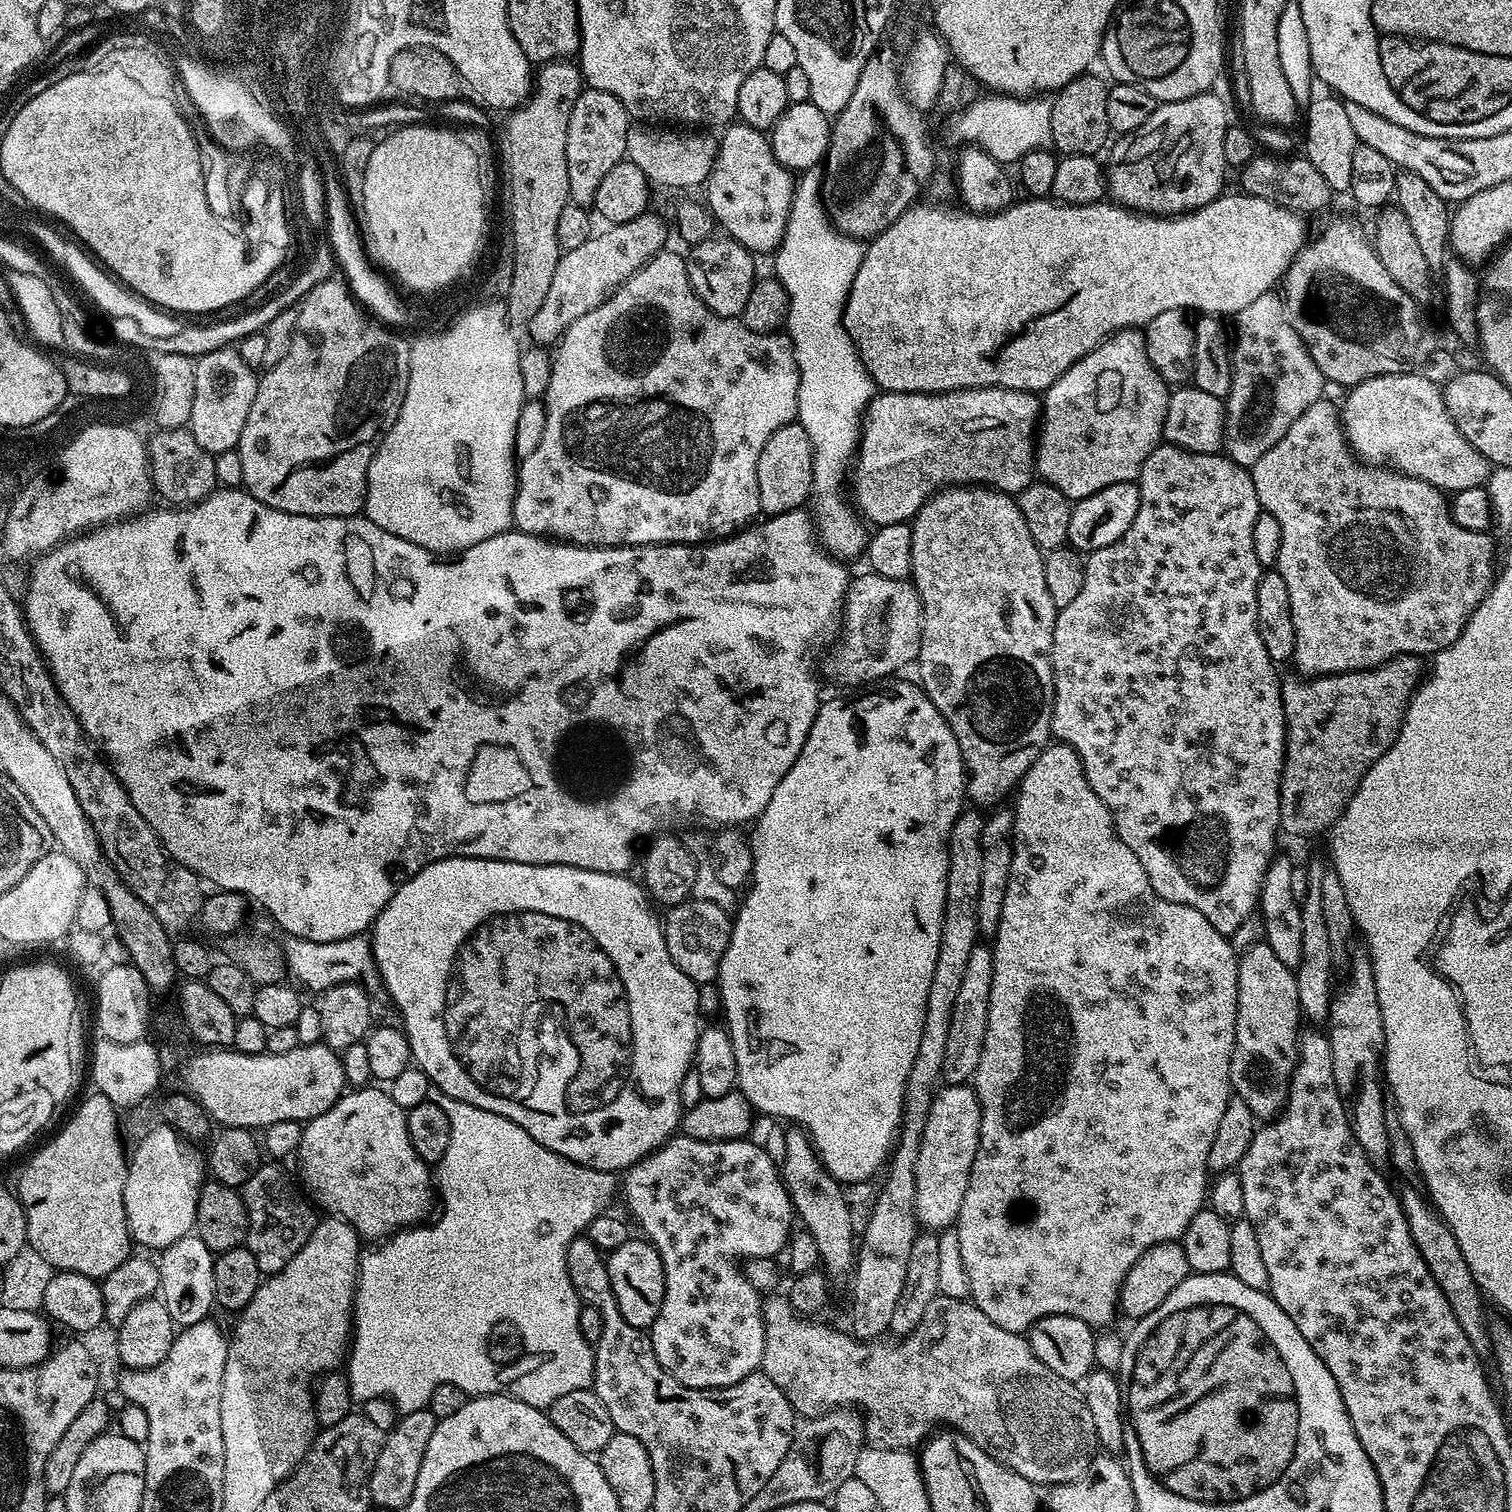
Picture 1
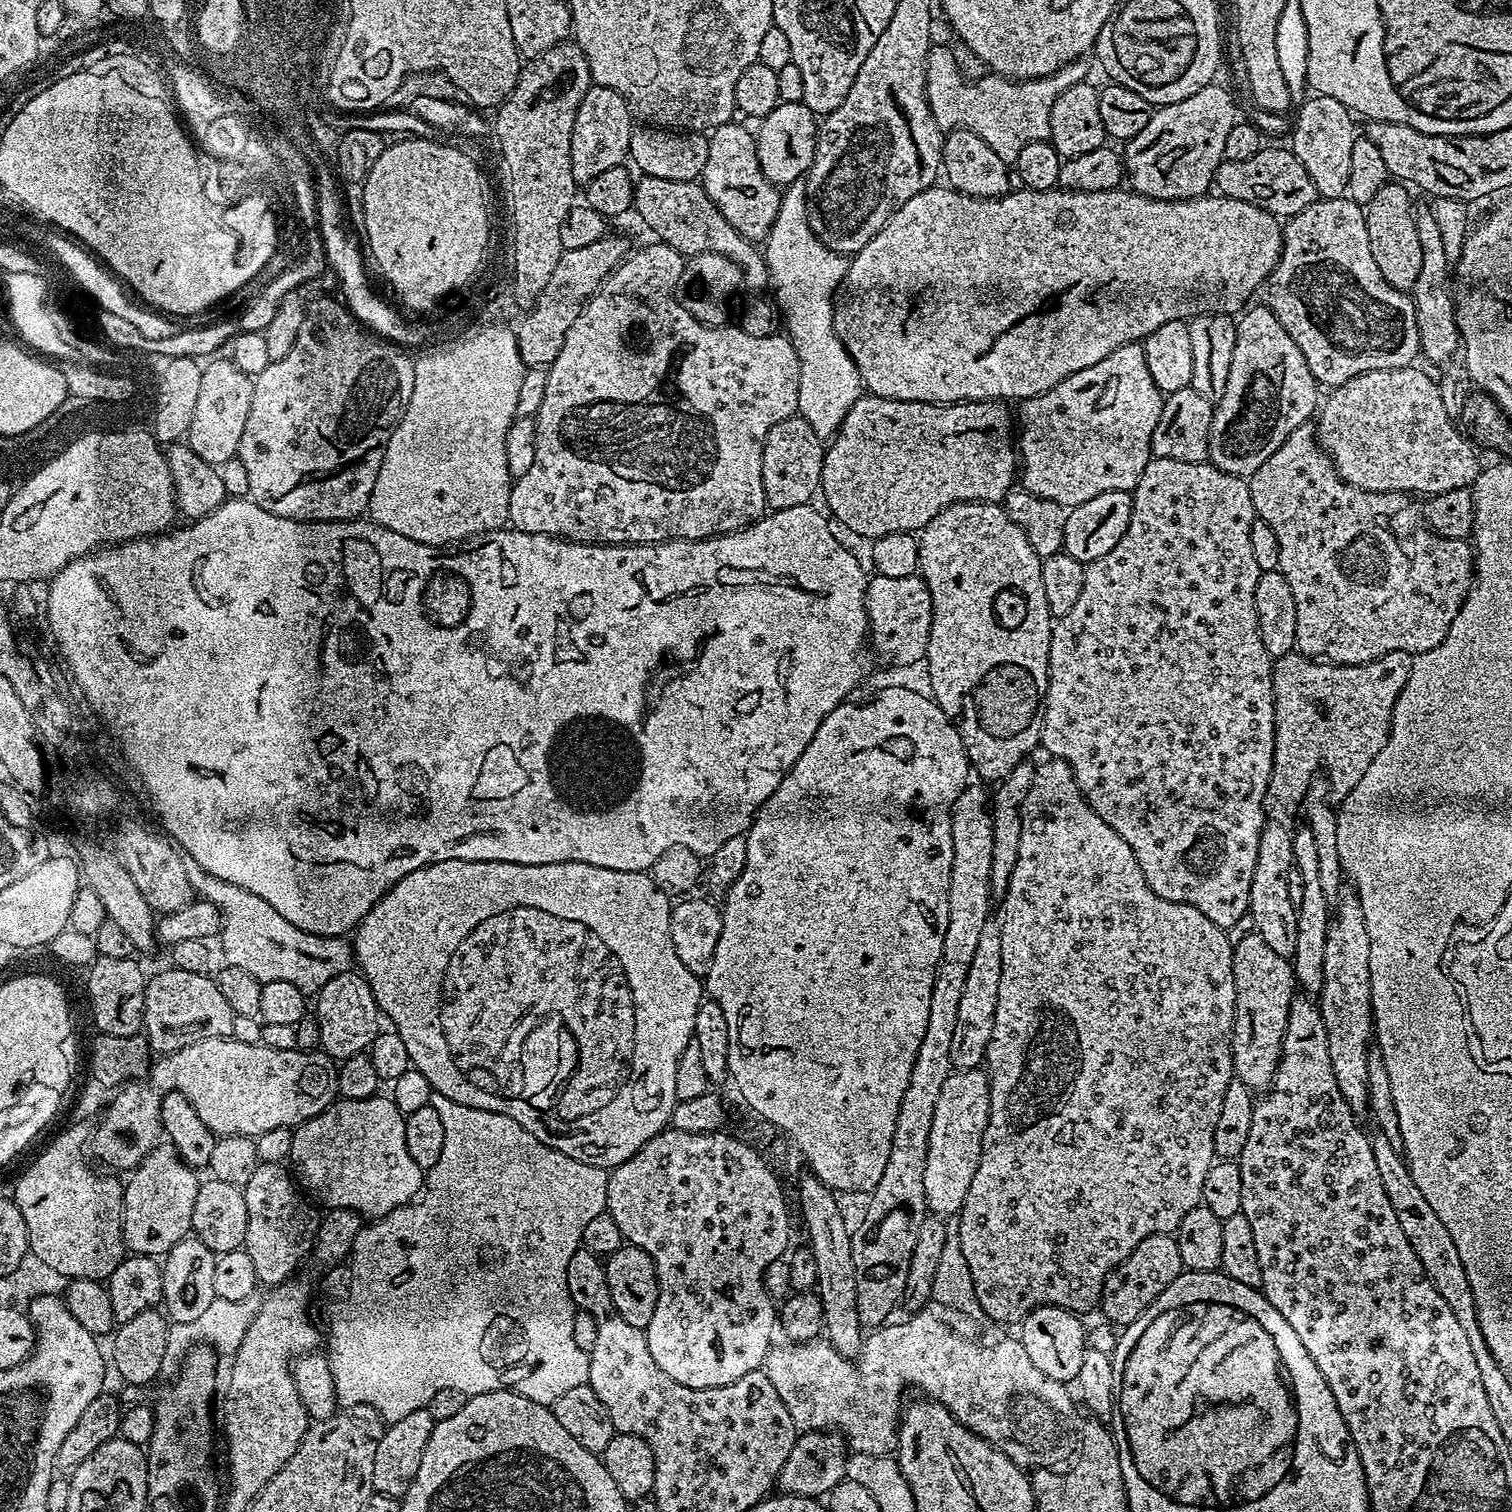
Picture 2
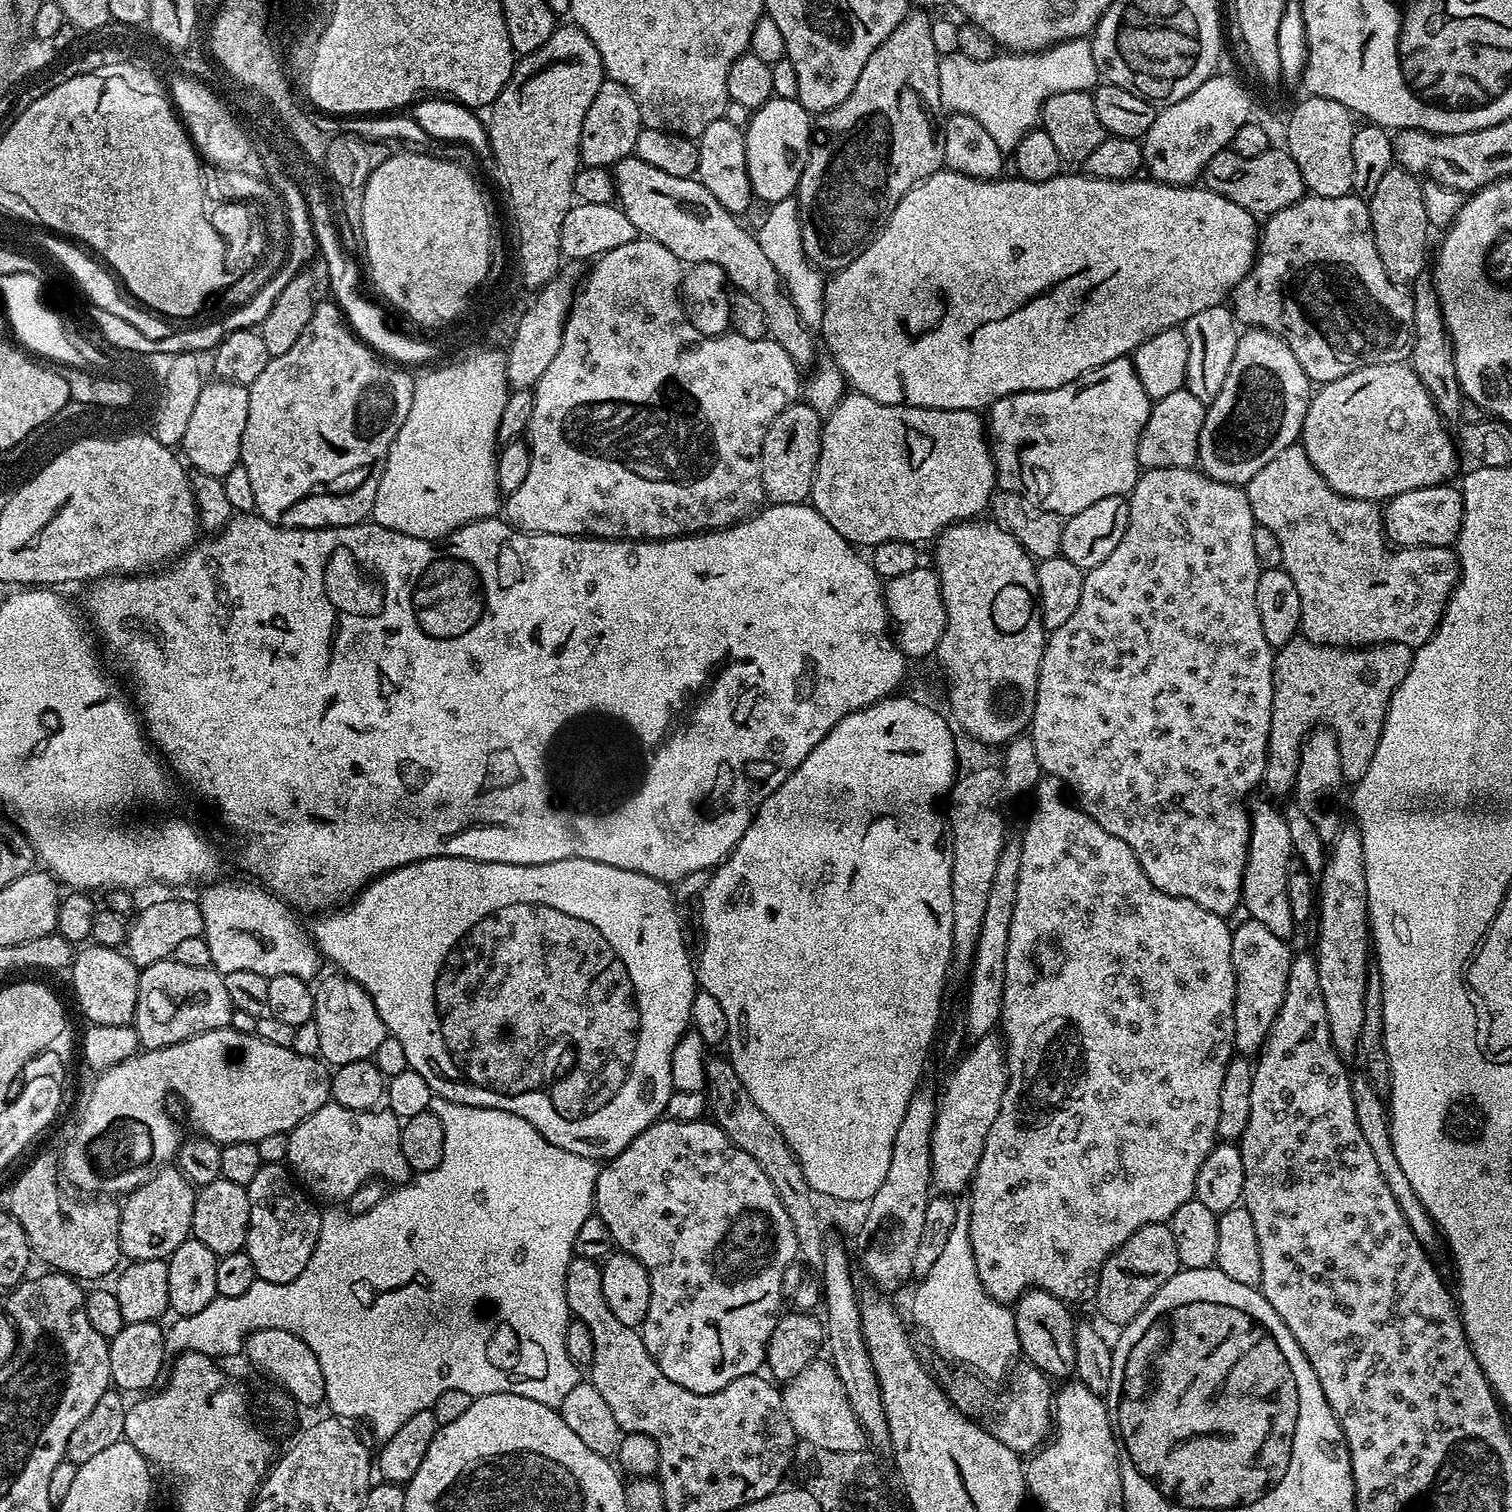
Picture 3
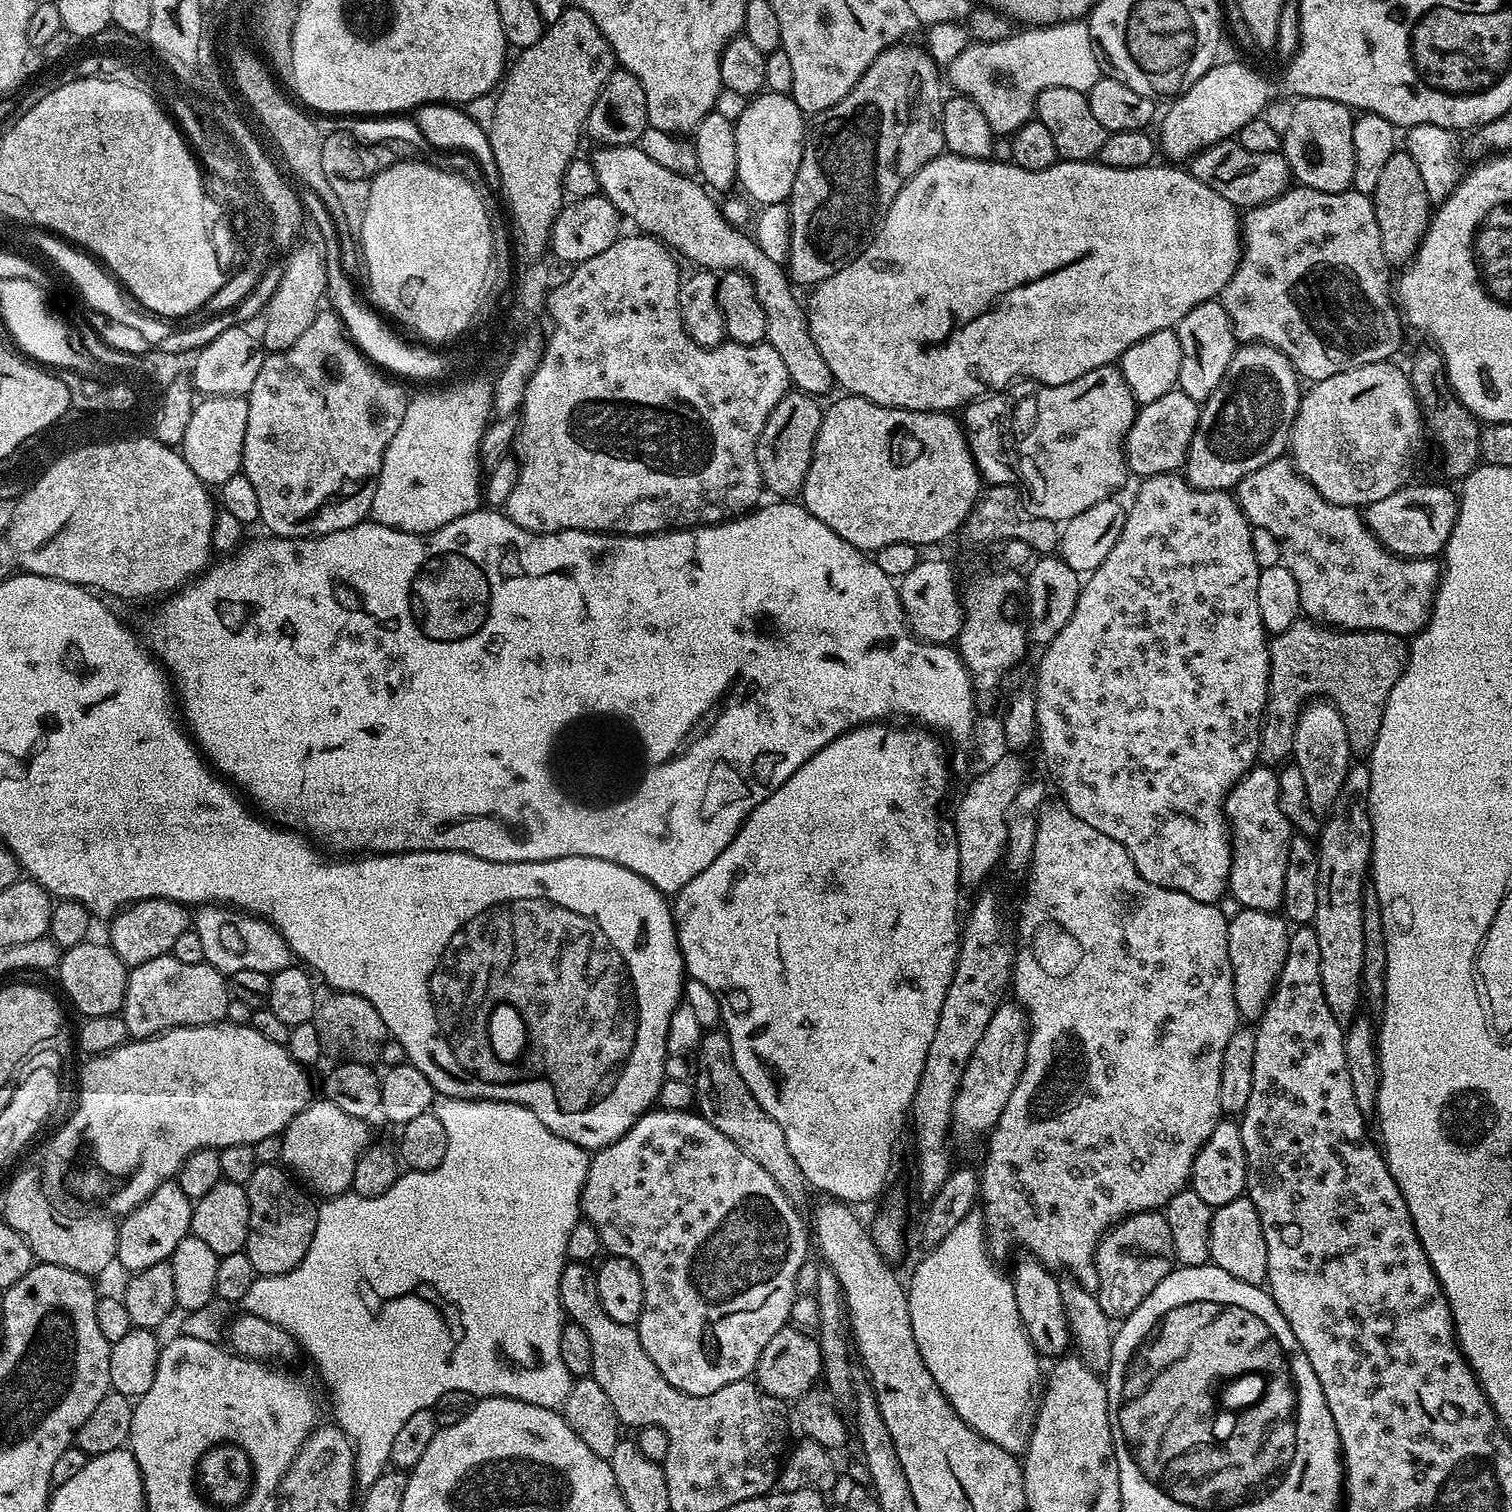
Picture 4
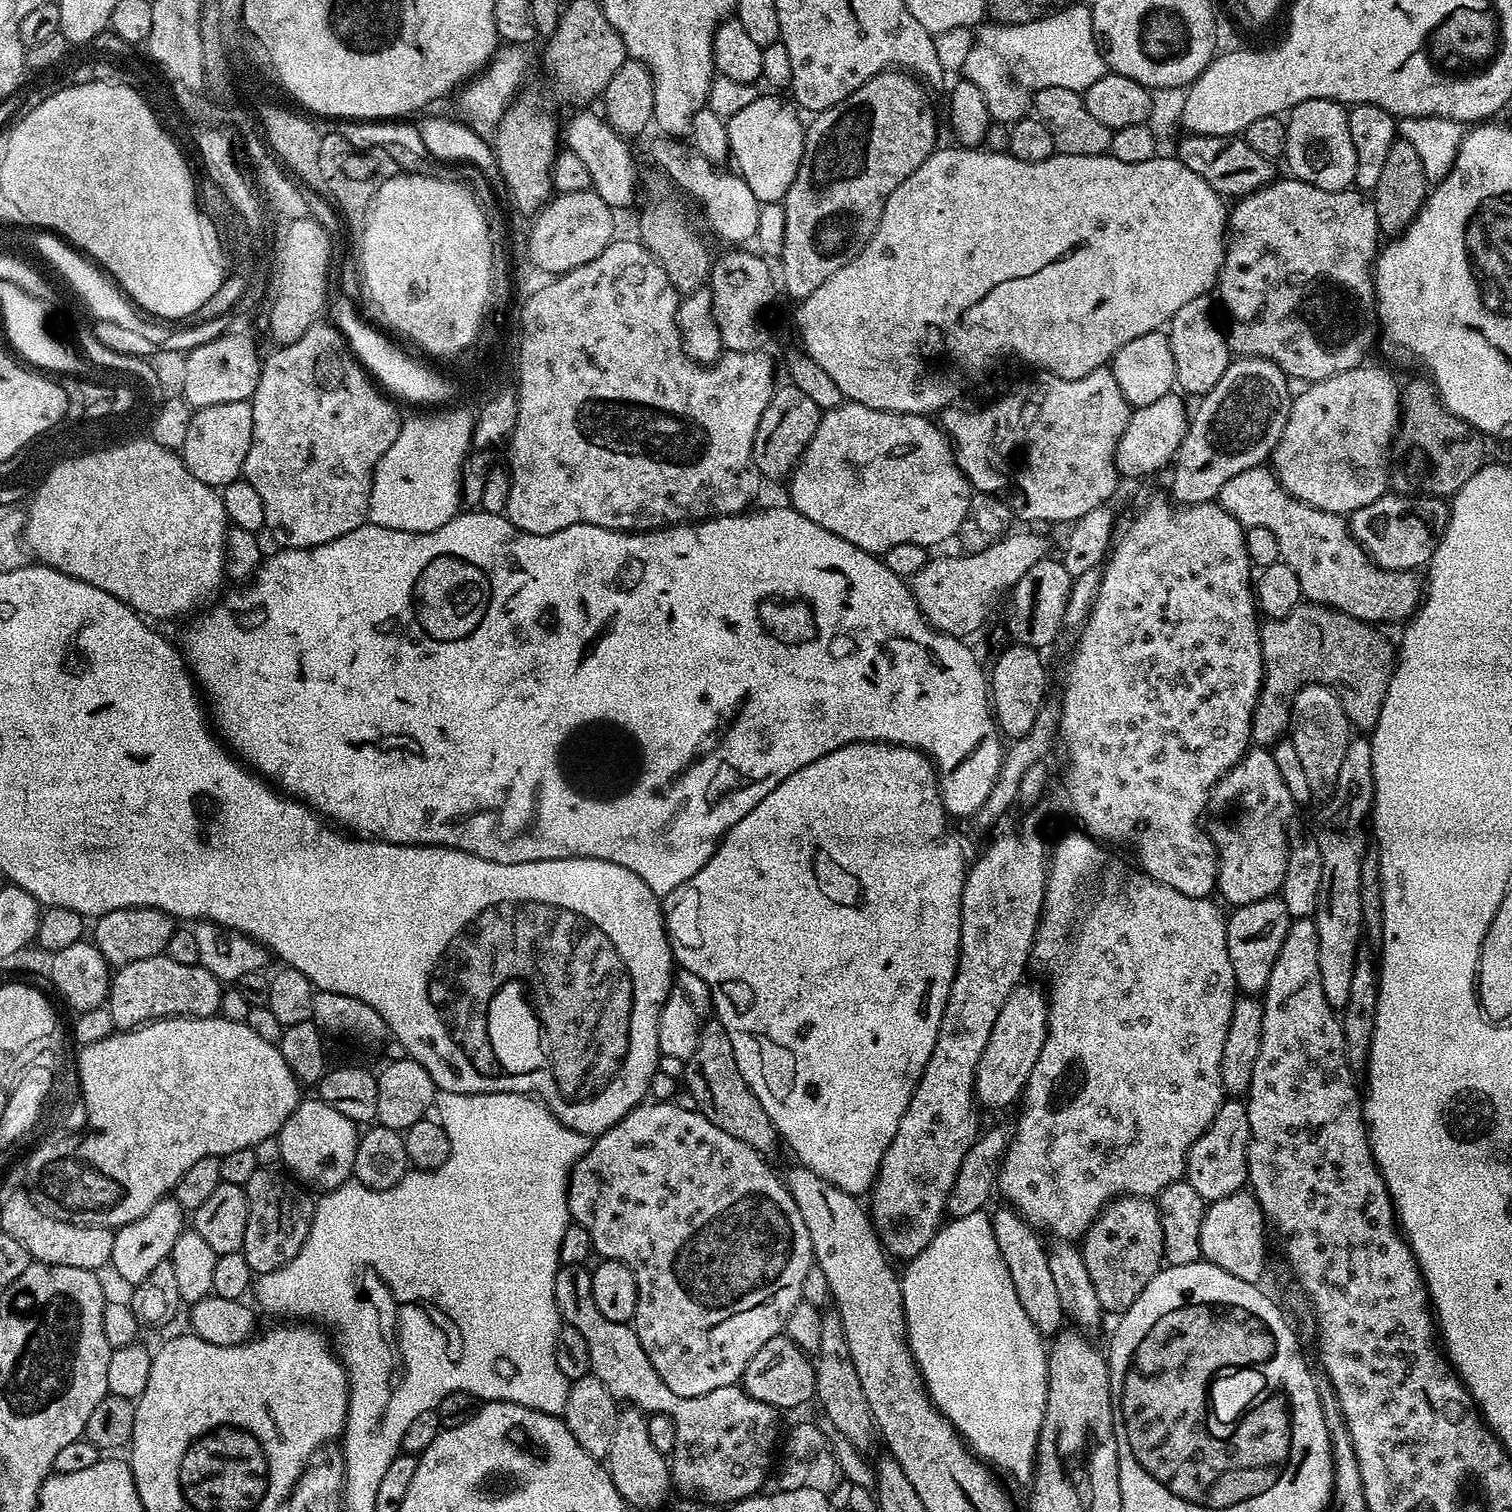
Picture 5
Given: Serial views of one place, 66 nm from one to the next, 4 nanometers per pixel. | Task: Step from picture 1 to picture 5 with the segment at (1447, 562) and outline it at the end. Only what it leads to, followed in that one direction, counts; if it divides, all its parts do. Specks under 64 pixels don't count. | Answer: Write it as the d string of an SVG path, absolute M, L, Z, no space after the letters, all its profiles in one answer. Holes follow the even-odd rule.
M1261 466L1242 470L1242 474L1234 474L1226 486L1222 486L1218 497L1218 503L1228 511L1231 516L1245 529L1254 526L1266 526L1266 530L1271 530L1274 538L1278 538L1278 550L1283 563L1298 574L1298 586L1300 595L1305 601L1313 604L1324 604L1327 608L1336 608L1340 612L1350 614L1359 620L1373 626L1384 624L1396 624L1399 620L1408 622L1415 617L1418 605L1422 600L1422 580L1415 571L1395 572L1379 568L1373 560L1364 553L1364 547L1352 536L1352 531L1348 528L1348 520L1339 512L1327 512L1318 510L1306 502L1291 496L1276 478L1271 467Z

